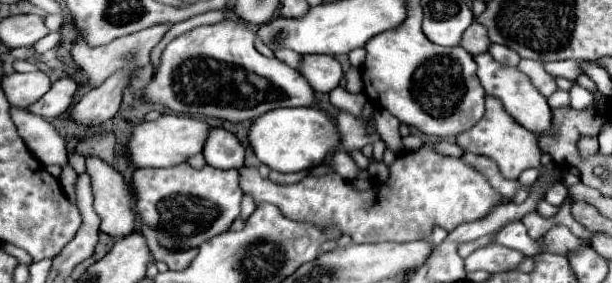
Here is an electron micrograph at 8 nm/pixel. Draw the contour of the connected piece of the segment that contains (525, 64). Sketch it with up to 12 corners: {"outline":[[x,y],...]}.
{"outline":[[520,60],[518,70],[534,86],[548,86],[548,98],[558,90],[556,78],[542,62]]}

